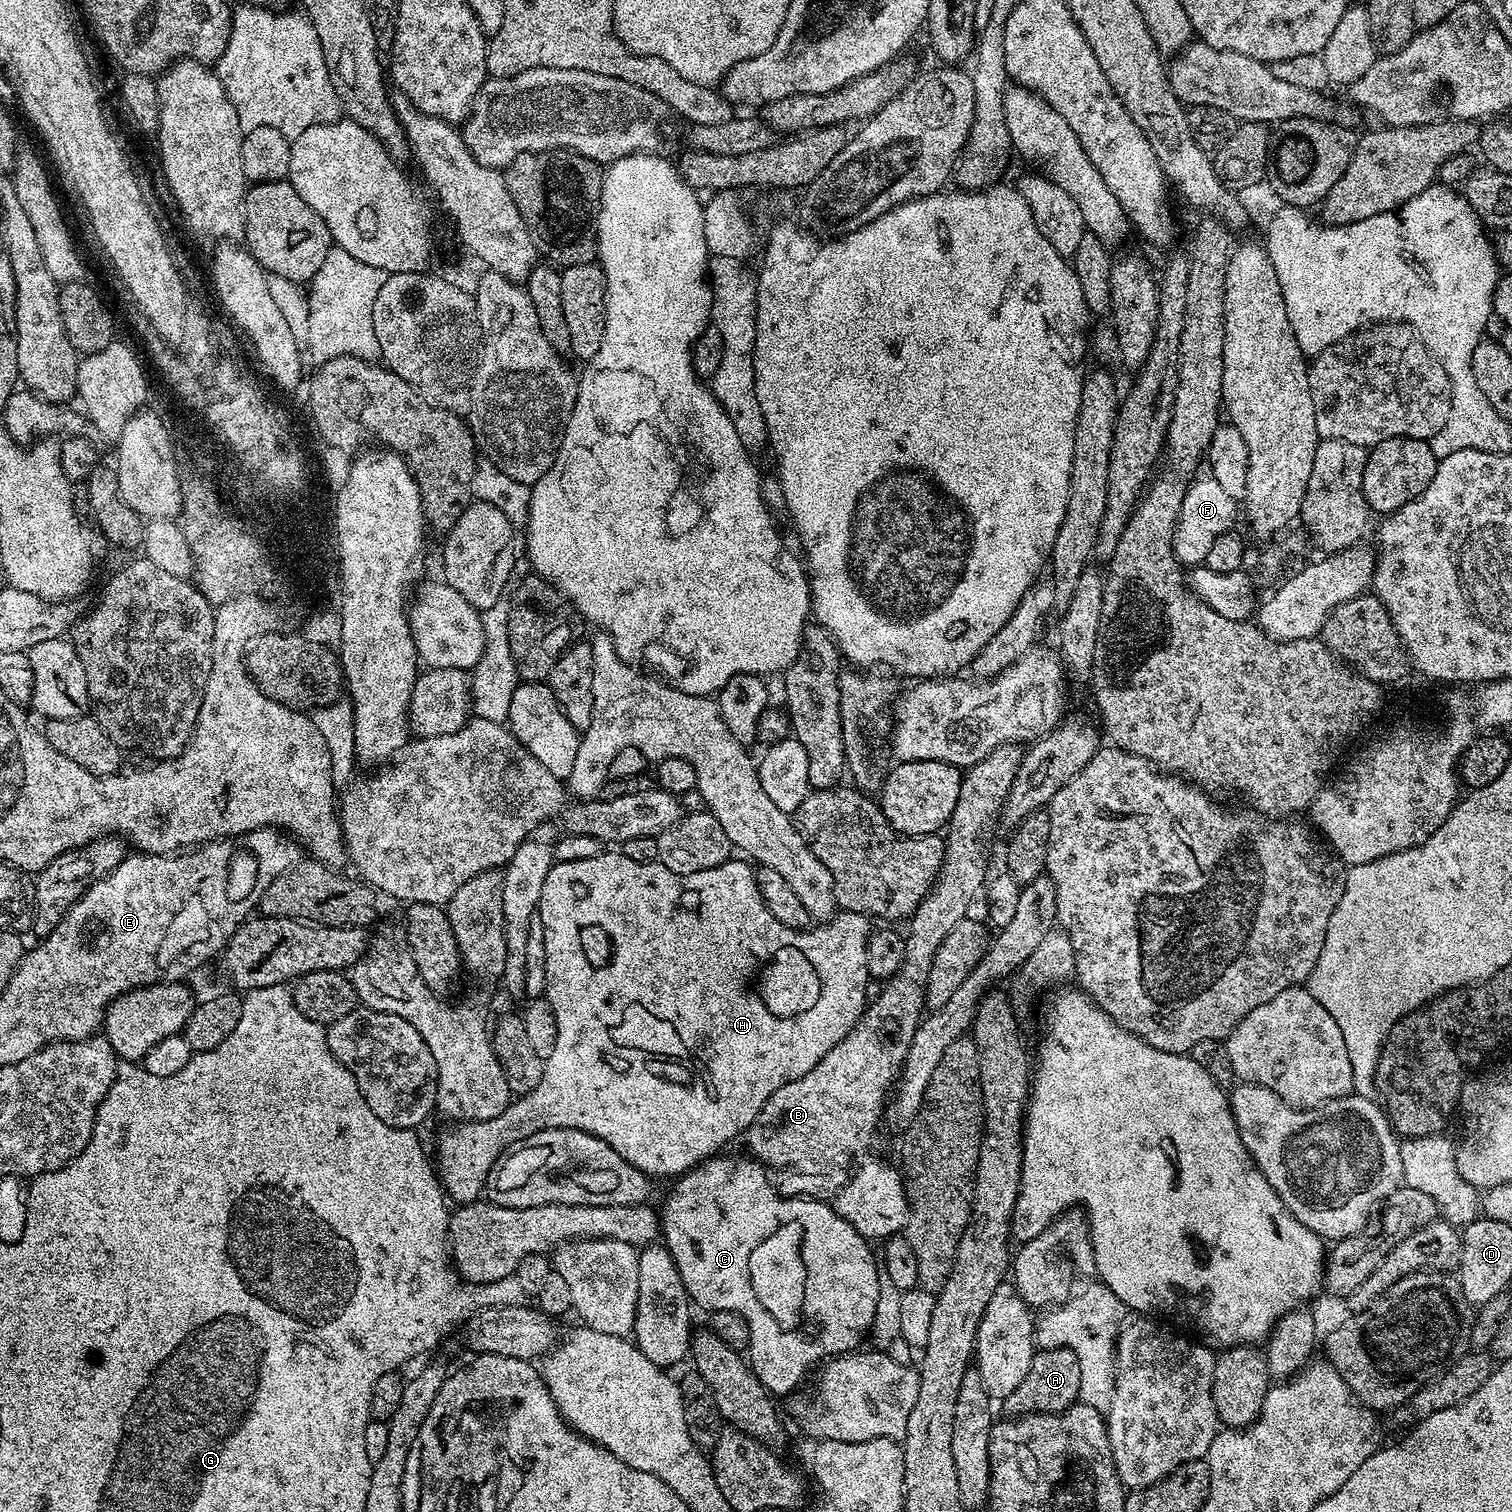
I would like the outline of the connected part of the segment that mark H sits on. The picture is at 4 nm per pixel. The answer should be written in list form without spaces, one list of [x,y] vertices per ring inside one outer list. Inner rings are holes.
[[[601,850],[596,856],[586,858],[582,861],[553,863],[552,869],[546,874],[546,882],[542,882],[542,898],[538,905],[538,922],[544,927],[542,937],[542,945],[544,944],[544,960],[542,960],[542,967],[546,985],[544,987],[543,999],[547,1000],[550,1010],[554,1014],[554,1022],[556,1023],[554,1046],[546,1054],[542,1082],[538,1082],[536,1089],[532,1092],[527,1092],[525,1096],[519,1097],[519,1099],[515,1101],[517,1104],[509,1103],[502,1114],[498,1114],[489,1120],[479,1121],[476,1136],[472,1136],[472,1147],[460,1148],[455,1155],[450,1155],[446,1158],[446,1162],[442,1165],[442,1184],[451,1199],[453,1196],[454,1199],[460,1200],[456,1202],[475,1201],[477,1196],[475,1190],[472,1188],[478,1187],[479,1184],[483,1182],[484,1175],[489,1175],[489,1173],[492,1172],[492,1167],[496,1159],[502,1156],[504,1151],[511,1145],[519,1144],[522,1140],[535,1137],[537,1135],[535,1132],[540,1132],[543,1128],[545,1128],[545,1130],[554,1128],[577,1128],[583,1132],[588,1132],[591,1136],[596,1136],[599,1140],[607,1142],[623,1160],[630,1162],[639,1172],[645,1174],[653,1174],[652,1172],[676,1172],[675,1174],[683,1174],[695,1168],[697,1164],[717,1155],[717,1153],[723,1149],[720,1147],[722,1147],[727,1140],[734,1139],[739,1132],[741,1135],[741,1133],[754,1123],[756,1115],[760,1113],[762,1106],[770,1098],[770,1094],[774,1094],[774,1090],[786,1086],[786,1082],[802,1078],[802,1074],[810,1074],[810,1070],[814,1070],[814,1066],[818,1066],[818,1062],[822,1062],[822,1058],[826,1058],[826,1054],[830,1054],[830,1050],[834,1050],[834,1046],[838,1046],[838,1042],[842,1042],[842,1038],[846,1038],[846,1034],[850,1034],[852,1027],[860,1021],[860,1017],[863,1016],[866,1011],[864,999],[868,996],[868,982],[870,983],[870,975],[868,973],[868,940],[870,928],[867,928],[864,924],[860,924],[860,920],[856,916],[842,917],[843,915],[840,914],[834,916],[827,926],[816,926],[811,930],[797,930],[795,928],[782,926],[782,922],[778,922],[778,918],[774,918],[774,914],[770,914],[770,910],[758,890],[758,882],[756,881],[756,872],[754,871],[753,865],[745,862],[743,859],[740,860],[729,858],[722,864],[704,866],[699,870],[688,870],[692,872],[686,873],[685,876],[679,876],[678,873],[671,872],[666,865],[662,864],[663,862],[645,864],[636,862],[631,858],[626,858],[620,850],[614,850],[614,852]]]

